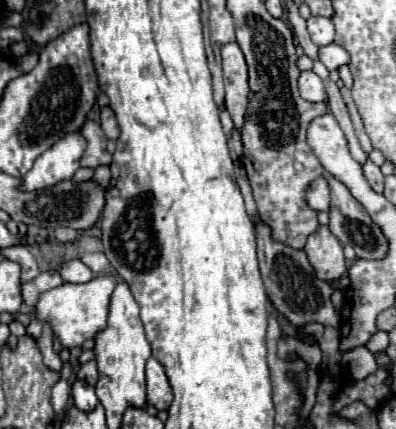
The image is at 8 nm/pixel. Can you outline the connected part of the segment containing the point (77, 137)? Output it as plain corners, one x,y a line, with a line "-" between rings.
81,130
71,132
65,136
65,140
59,140
49,148
49,152
43,152
33,168
25,174
23,190
41,190
47,186
53,186
61,180
69,180
77,168
81,166
79,160
87,148
87,140

